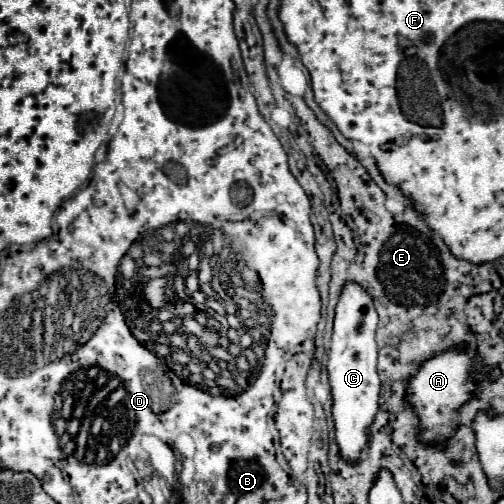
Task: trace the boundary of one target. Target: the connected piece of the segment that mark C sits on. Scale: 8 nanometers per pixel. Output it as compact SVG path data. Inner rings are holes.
M348 280L342 286L336 316L332 346L328 354L328 376L332 386L332 416L336 422L336 442L340 446L342 458L354 462L368 446L368 426L378 412L378 394L380 394L380 376L376 372L378 362L378 344L376 344L376 326L378 314L374 300L366 288Z

